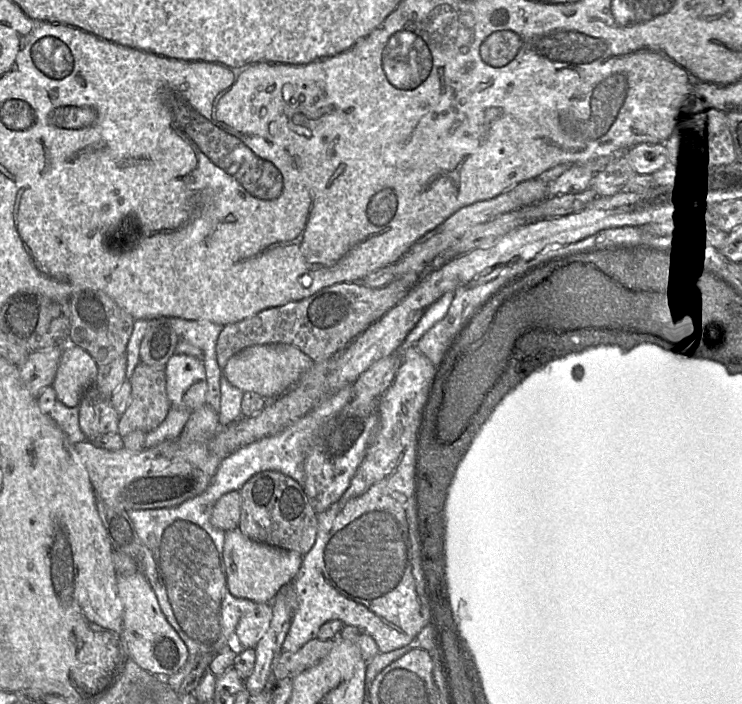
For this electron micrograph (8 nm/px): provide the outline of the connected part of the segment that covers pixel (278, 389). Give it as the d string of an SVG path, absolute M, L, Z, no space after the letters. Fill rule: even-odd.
M255 345L232 356L222 369L222 375L243 393L255 392L270 401L296 385L313 364L313 360L307 354L293 345Z

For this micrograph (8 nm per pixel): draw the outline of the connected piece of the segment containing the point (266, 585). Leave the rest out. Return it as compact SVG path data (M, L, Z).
M236 528L225 533L223 559L227 587L233 596L255 603L271 603L283 585L294 581L301 568L303 556L251 540Z

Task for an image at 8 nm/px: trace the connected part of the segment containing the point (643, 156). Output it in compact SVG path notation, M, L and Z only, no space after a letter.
M638 144L626 151L626 158L638 175L652 175L669 163L664 144Z

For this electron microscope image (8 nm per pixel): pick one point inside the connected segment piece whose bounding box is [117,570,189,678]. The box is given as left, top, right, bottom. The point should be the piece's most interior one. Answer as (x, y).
(149, 639)

